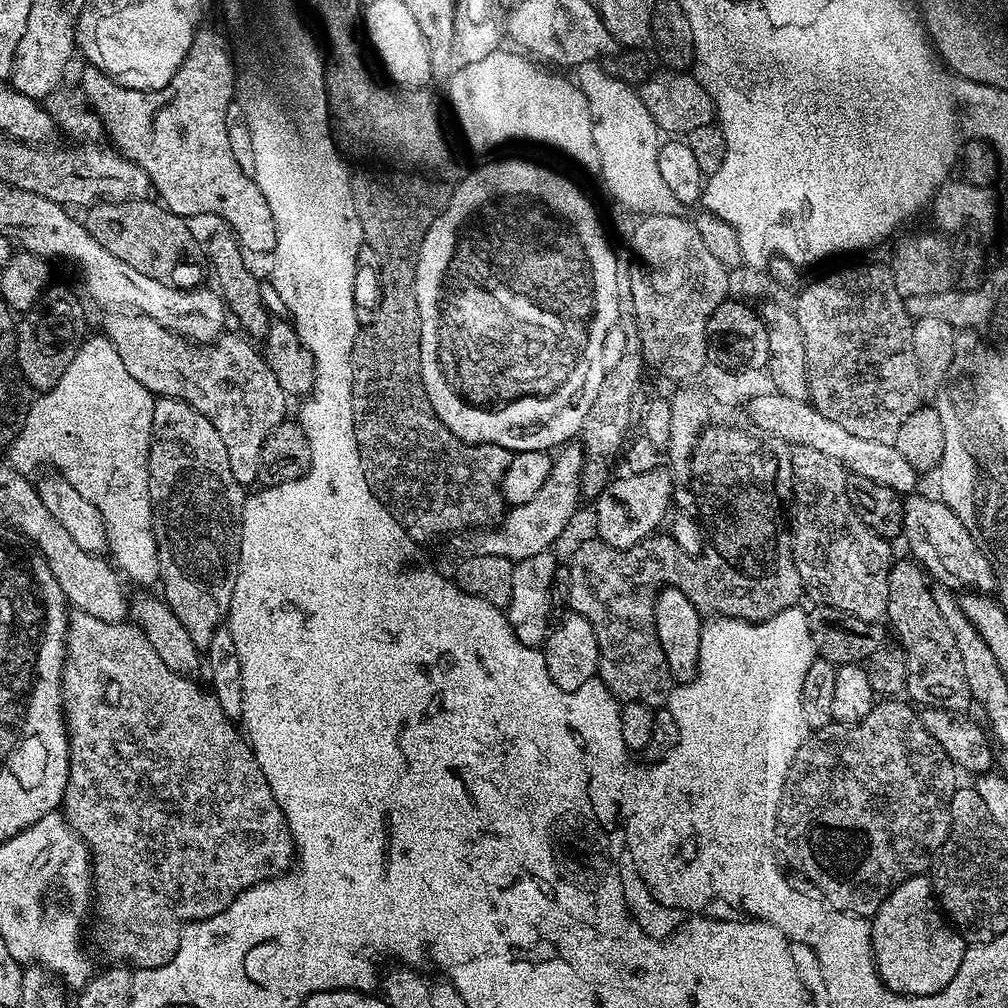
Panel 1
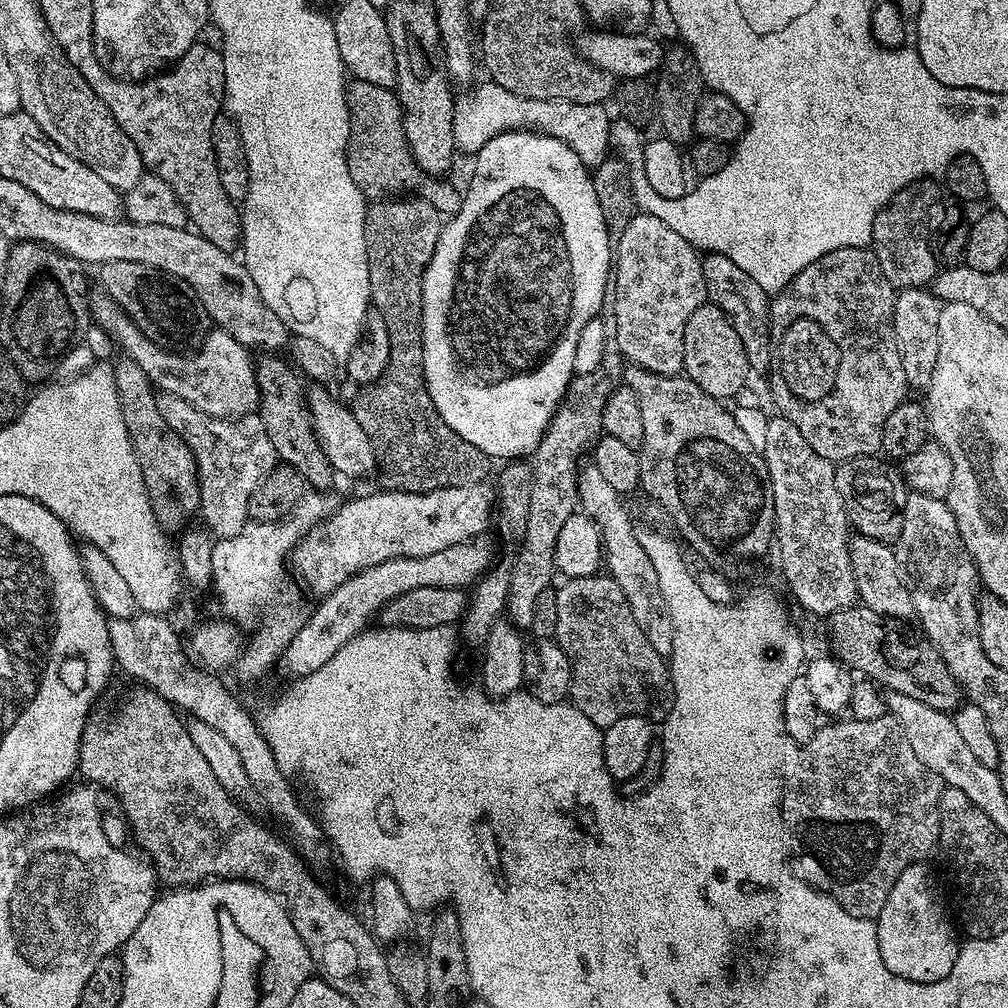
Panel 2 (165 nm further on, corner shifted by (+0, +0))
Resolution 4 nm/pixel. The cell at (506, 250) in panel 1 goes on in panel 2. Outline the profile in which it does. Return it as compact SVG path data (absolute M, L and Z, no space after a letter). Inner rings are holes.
M510 131L498 134L482 146L474 156L476 165L472 168L472 185L463 193L460 209L447 217L441 227L438 246L424 267L422 278L422 322L420 341L422 342L422 362L424 363L424 385L428 387L430 398L438 414L470 446L478 446L493 461L512 462L517 458L528 458L535 453L538 442L546 434L558 406L564 401L568 384L574 375L574 350L586 322L601 315L604 291L610 288L610 273L614 268L614 246L608 237L606 222L602 218L602 206L598 206L598 194L594 194L592 172L558 138L544 136L541 132Z

